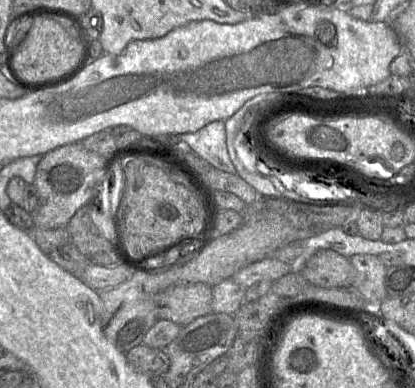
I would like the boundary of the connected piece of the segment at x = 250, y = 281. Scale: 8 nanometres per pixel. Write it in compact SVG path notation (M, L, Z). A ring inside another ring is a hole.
M265 257L242 268L232 276L232 279L242 288L249 288L261 280L274 282L288 273L290 273L290 264L273 257Z

